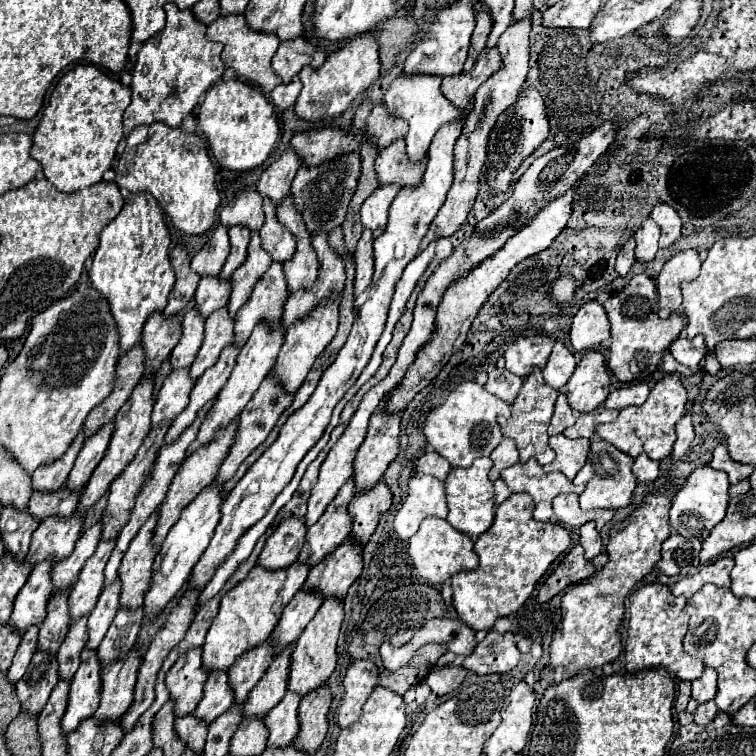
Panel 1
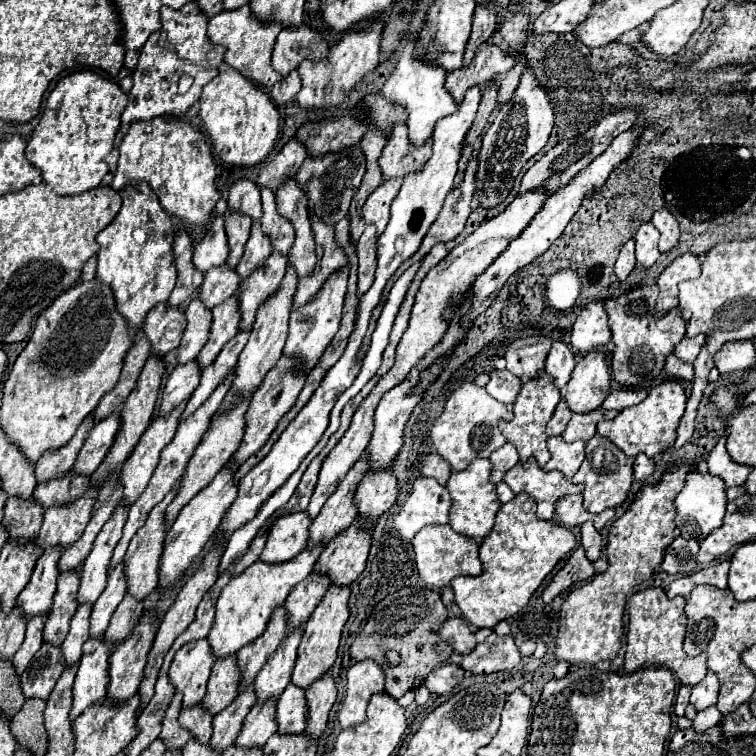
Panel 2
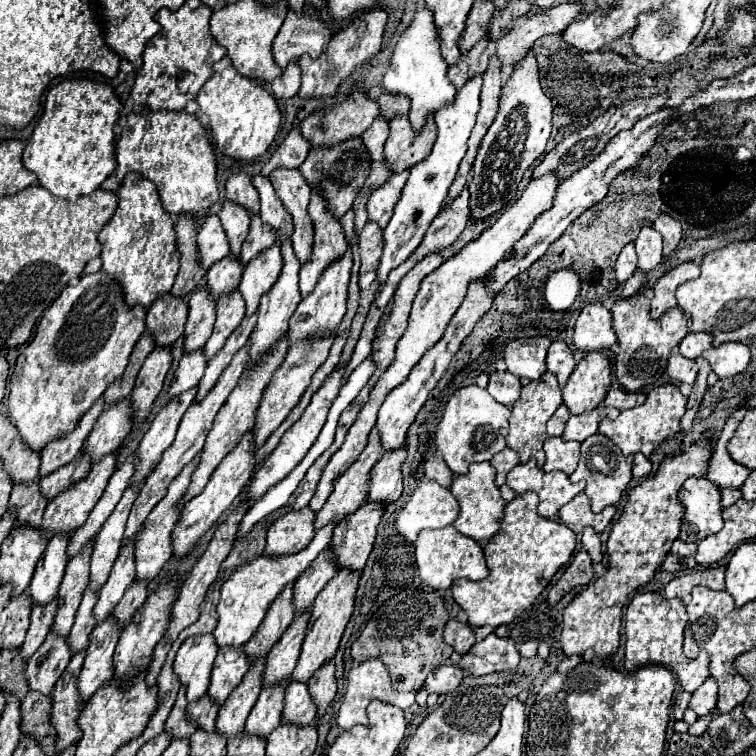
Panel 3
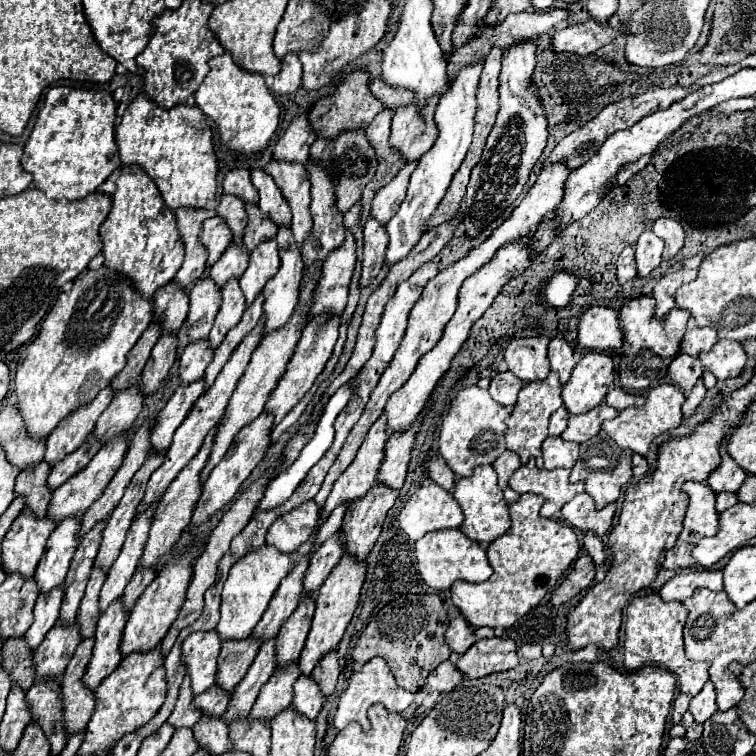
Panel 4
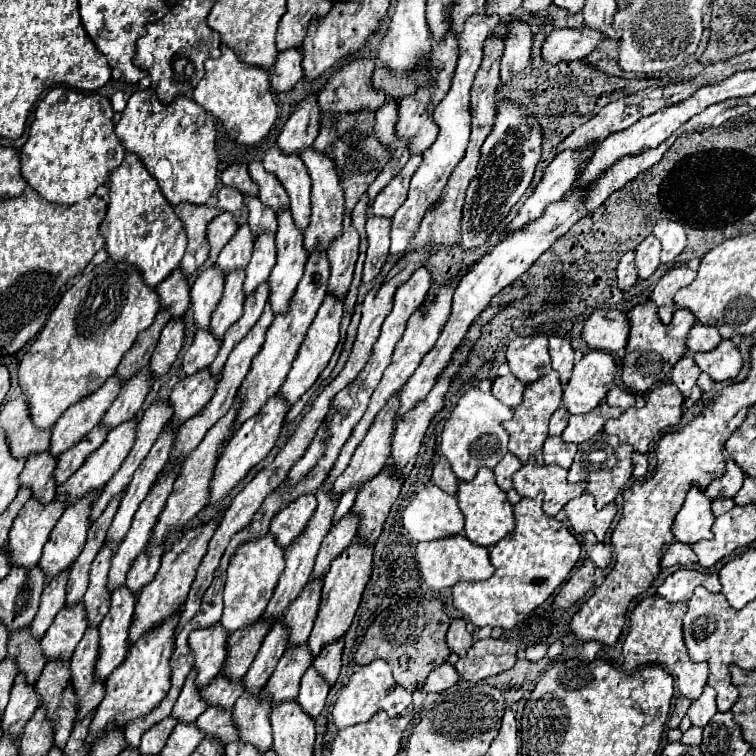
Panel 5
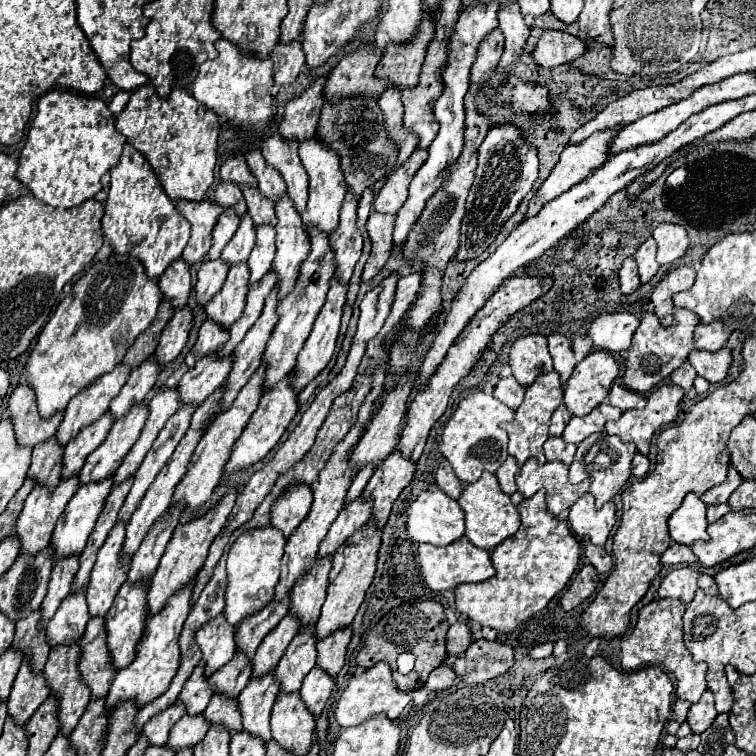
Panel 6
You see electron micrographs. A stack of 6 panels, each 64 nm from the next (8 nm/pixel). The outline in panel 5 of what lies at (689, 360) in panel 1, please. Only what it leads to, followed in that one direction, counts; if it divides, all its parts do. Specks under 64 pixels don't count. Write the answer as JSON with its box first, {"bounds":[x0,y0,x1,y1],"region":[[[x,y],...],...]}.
{"bounds":[688,324,722,352],"region":[[[696,324],[688,336],[688,350],[690,352],[708,352],[708,350],[714,350],[720,342],[722,342],[722,336],[718,334],[716,326]]]}

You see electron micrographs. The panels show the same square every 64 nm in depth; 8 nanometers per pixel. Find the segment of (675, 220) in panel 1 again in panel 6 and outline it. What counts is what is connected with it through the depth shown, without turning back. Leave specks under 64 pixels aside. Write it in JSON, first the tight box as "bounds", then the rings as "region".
{"bounds":[652,224,690,264],"region":[[[658,224],[652,234],[656,246],[658,246],[658,264],[672,264],[674,260],[682,258],[686,250],[690,248],[688,234],[678,224]]]}

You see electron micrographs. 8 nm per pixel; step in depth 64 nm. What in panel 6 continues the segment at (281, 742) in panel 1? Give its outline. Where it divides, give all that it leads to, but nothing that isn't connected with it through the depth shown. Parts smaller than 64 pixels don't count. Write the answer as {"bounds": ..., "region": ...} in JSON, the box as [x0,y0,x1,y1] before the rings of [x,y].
{"bounds":[300,666,334,716],"region":[[[314,666],[304,682],[302,682],[302,688],[300,688],[300,696],[302,700],[306,702],[308,710],[314,714],[314,716],[320,716],[320,712],[324,710],[326,706],[326,700],[330,698],[330,692],[334,690],[334,680],[320,668],[320,666]]]}

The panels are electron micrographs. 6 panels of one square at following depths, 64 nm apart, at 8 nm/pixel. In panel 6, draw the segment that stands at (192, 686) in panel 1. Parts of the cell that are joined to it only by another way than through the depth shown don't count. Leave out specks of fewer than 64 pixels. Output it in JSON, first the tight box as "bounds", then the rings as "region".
{"bounds":[196,612,236,676],"region":[[[224,612],[212,620],[204,628],[196,632],[196,642],[202,650],[202,658],[206,660],[206,676],[212,676],[216,670],[220,670],[228,660],[236,654],[236,642],[232,636],[236,634],[236,628],[224,620]]]}

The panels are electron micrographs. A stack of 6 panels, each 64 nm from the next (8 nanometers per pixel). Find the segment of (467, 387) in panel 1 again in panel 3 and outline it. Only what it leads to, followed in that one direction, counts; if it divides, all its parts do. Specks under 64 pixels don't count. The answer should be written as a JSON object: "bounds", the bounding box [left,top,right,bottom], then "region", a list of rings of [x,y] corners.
{"bounds":[436,384,510,476],"region":[[[472,384],[456,390],[448,400],[442,422],[436,428],[436,448],[442,454],[448,468],[456,476],[460,476],[468,472],[470,464],[492,460],[492,456],[496,456],[506,446],[500,430],[506,428],[508,418],[510,408],[496,402],[486,388],[478,388],[476,384]]]}

